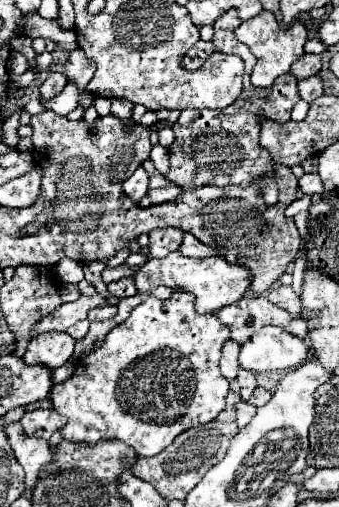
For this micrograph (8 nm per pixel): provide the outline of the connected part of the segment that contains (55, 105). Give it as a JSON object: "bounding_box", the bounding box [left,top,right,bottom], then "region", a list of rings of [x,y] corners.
{"bounding_box":[41,84,79,116],"region":[[[69,84],[66,85],[64,91],[48,101],[41,100],[46,110],[52,110],[60,116],[67,116],[71,111],[77,108],[79,96],[71,96]]]}

